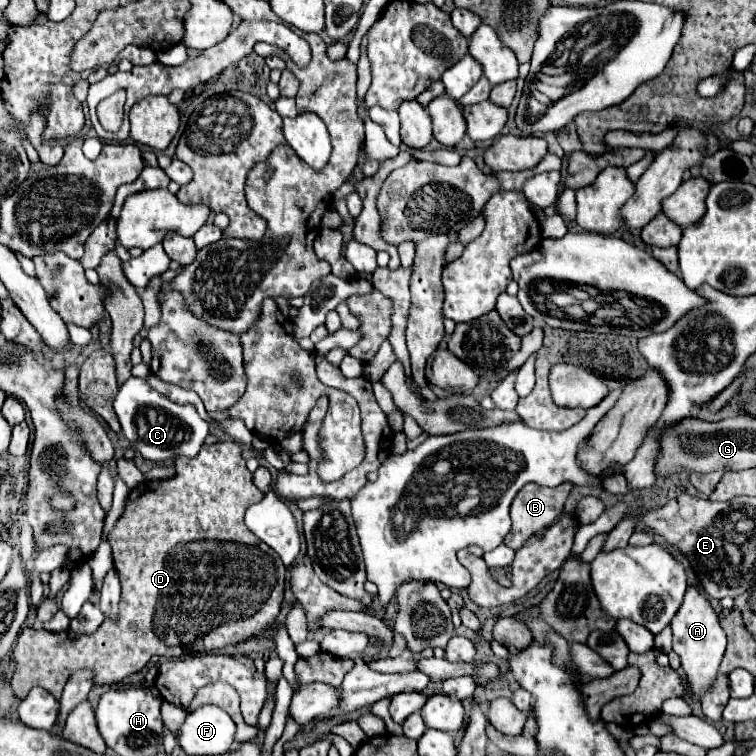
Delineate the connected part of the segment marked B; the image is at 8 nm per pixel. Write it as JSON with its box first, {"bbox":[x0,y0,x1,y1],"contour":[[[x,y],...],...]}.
{"bbox":[503,482,573,550],"contour":[[[563,482],[555,488],[539,484],[523,486],[511,504],[513,526],[503,542],[519,550],[535,532],[551,526],[563,514],[565,500],[572,488],[573,482]]]}

